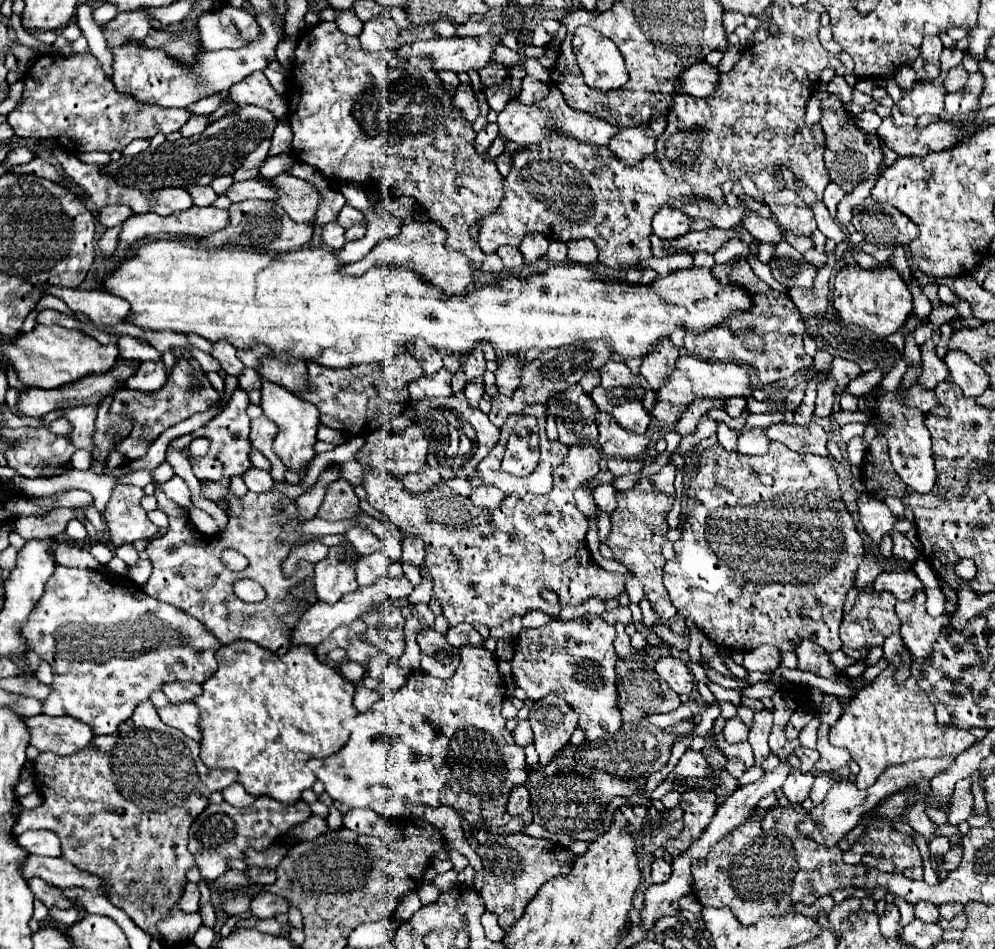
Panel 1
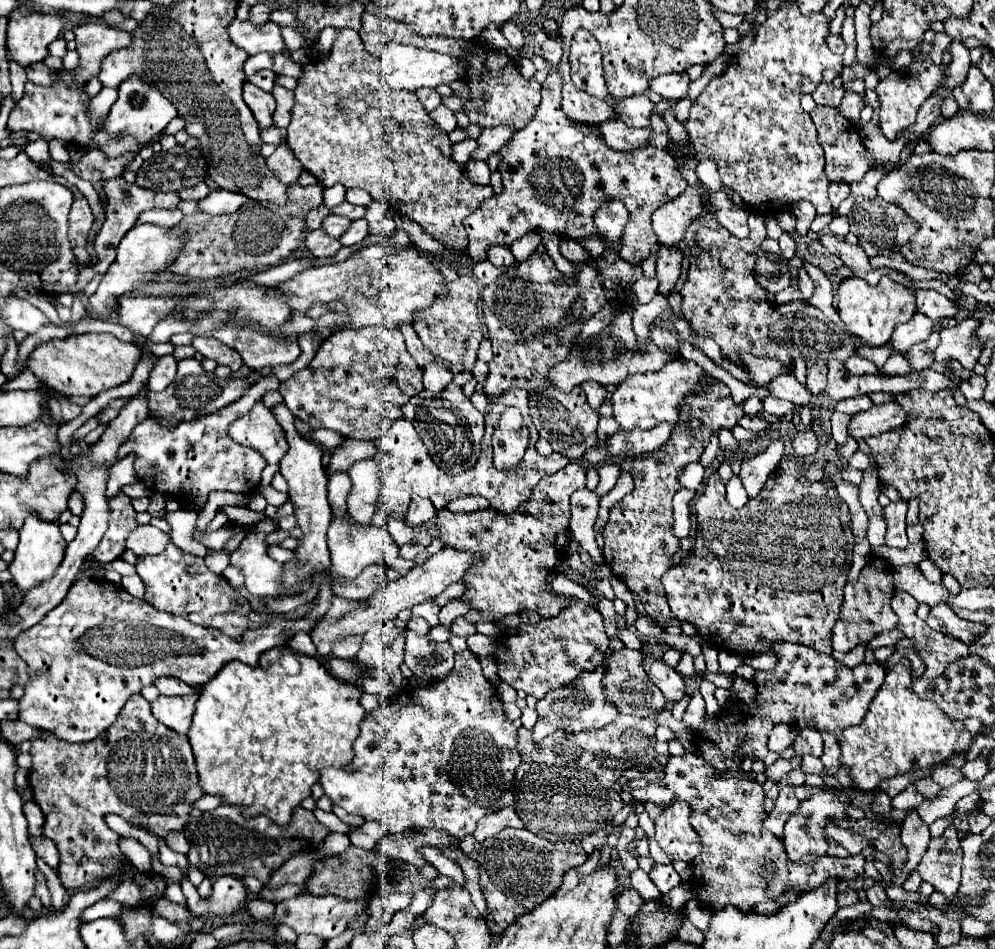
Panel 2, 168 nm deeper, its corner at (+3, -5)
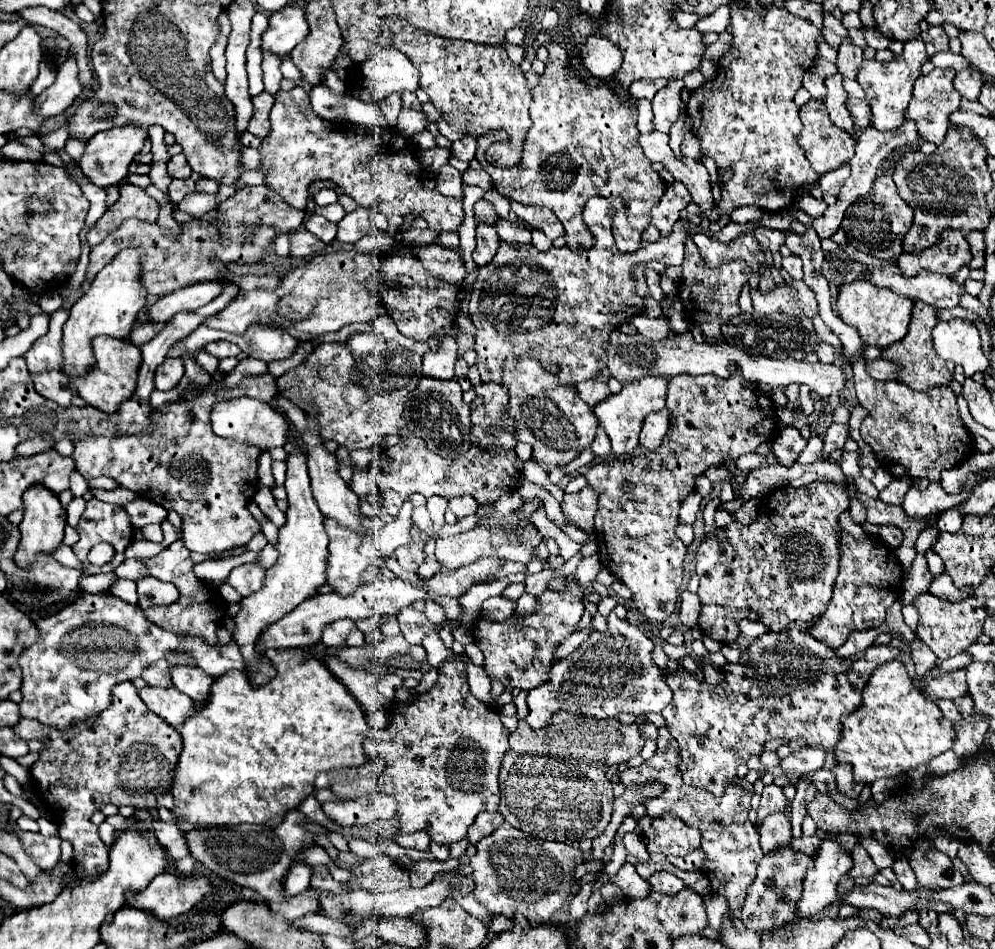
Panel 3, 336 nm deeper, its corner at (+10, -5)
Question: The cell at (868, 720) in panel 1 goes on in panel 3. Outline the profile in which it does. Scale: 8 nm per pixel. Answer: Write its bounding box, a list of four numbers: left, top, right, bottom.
[835,659,955,783]

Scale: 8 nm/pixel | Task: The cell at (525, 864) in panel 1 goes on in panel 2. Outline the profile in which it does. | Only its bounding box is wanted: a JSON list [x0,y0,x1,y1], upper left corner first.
[476,829,586,933]

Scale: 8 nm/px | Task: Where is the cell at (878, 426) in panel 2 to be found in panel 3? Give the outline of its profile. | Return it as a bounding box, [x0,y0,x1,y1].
[823,423,849,457]

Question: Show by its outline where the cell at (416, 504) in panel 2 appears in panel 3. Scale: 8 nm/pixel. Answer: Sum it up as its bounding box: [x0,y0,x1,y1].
[377,501,413,557]

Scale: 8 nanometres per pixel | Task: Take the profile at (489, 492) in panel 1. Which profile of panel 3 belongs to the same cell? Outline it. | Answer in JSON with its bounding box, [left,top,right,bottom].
[449,495,477,517]

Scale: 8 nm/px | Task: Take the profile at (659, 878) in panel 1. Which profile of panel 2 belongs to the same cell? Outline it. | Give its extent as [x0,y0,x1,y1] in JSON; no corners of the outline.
[650,865,682,895]

